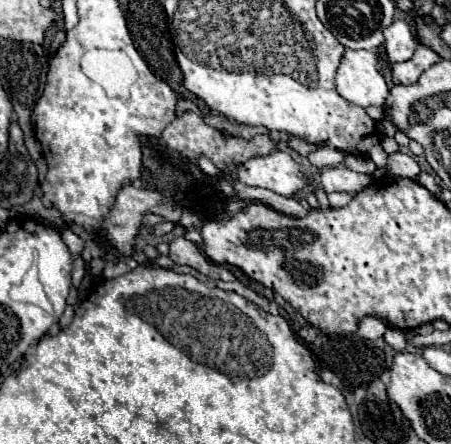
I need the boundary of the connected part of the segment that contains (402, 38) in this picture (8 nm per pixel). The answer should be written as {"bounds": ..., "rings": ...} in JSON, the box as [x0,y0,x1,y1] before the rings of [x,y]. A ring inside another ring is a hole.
{"bounds":[383,19,417,65],"rings":[[[403,19],[393,21],[387,27],[387,31],[383,31],[383,35],[385,35],[387,59],[391,65],[411,59],[411,55],[415,53],[415,47],[417,47],[417,39],[407,21],[403,21]]]}

